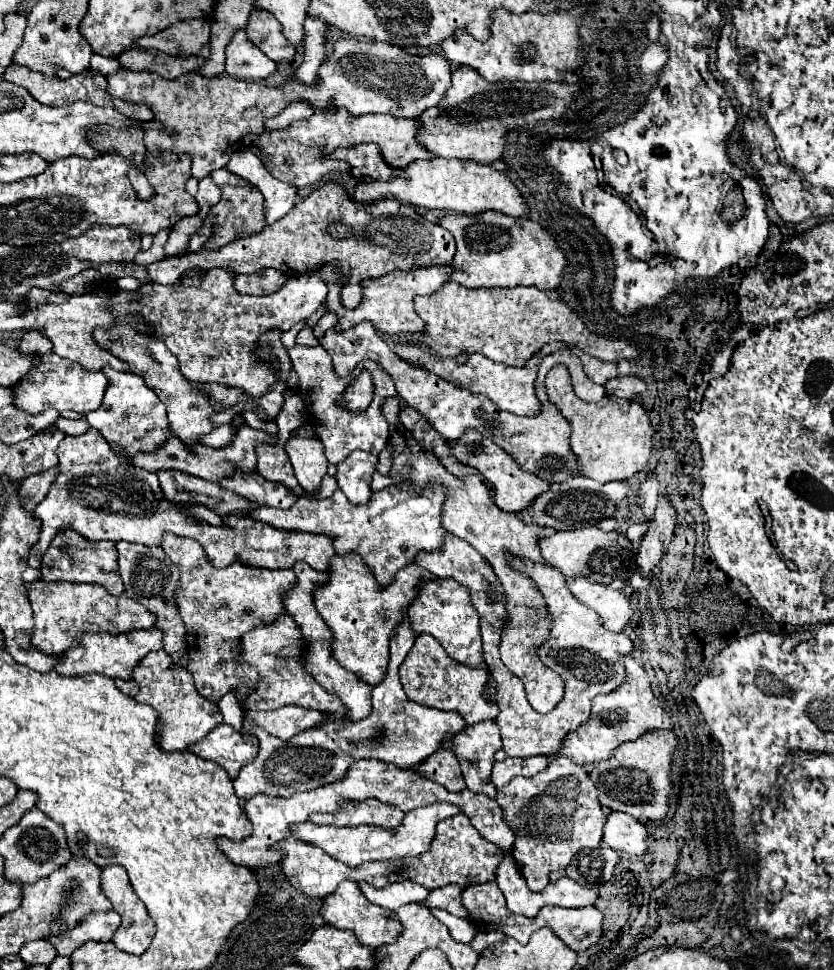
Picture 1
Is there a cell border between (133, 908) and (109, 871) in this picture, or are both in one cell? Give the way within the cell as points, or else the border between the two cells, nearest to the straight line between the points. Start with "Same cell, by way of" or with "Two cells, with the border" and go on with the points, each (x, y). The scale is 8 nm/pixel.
Same cell, by way of (127, 895)

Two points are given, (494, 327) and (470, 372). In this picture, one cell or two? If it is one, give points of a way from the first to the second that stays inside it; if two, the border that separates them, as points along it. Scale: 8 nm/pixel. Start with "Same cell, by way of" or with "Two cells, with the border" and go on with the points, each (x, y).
Two cells, with the border (466, 354), (483, 354), (494, 362), (523, 368), (526, 362), (542, 348)

